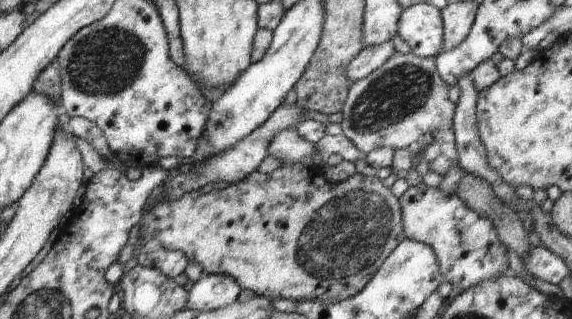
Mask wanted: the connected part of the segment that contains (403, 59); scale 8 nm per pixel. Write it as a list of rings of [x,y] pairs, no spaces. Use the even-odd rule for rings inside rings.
[[[394,52],[382,67],[349,87],[341,111],[344,137],[366,154],[378,148],[408,148],[421,140],[439,143],[439,155],[429,163],[429,169],[443,176],[459,165],[453,130],[456,104],[449,98],[449,89],[437,72],[435,57]]]

